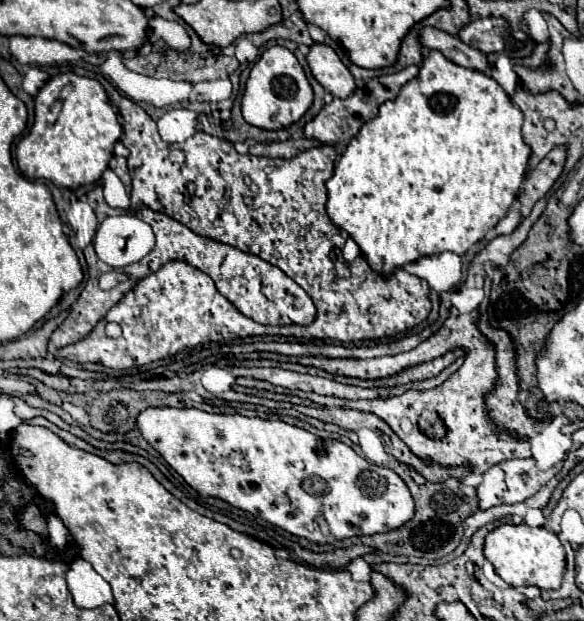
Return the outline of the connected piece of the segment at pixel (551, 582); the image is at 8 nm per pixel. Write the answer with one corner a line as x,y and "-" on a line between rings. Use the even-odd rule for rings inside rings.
503,524
489,532
485,538
485,558
509,586
537,586
541,590
555,590
561,586
565,572
565,548
557,534
547,528
531,528
527,524

